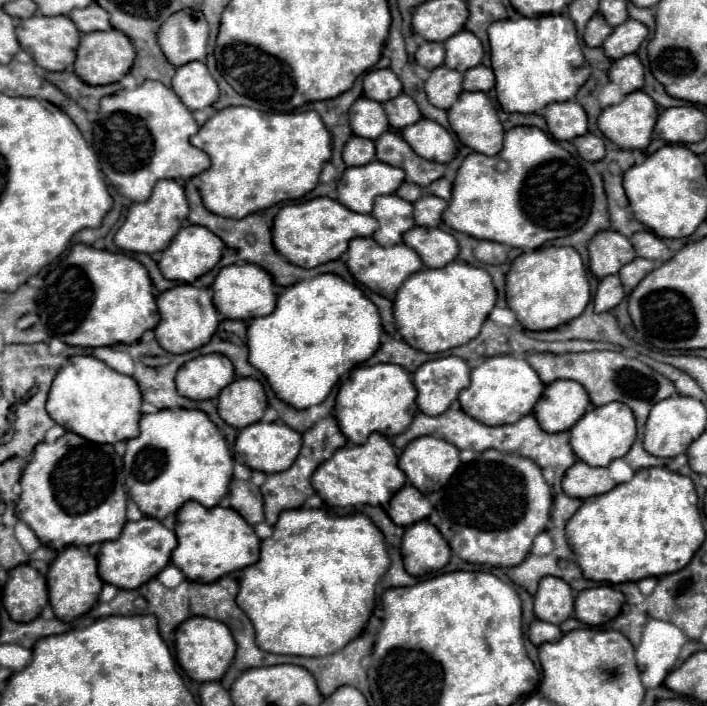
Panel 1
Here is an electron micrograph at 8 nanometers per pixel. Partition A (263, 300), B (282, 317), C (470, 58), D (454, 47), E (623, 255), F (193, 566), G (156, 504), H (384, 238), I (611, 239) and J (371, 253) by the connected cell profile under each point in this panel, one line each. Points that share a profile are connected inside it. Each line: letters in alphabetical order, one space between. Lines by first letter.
A
B
C D
E I
F
G
H
J

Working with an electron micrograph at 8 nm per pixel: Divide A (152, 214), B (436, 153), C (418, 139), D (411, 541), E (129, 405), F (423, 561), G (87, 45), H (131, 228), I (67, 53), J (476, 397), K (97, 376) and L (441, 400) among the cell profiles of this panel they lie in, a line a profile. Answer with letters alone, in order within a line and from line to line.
A H
B C
D F
E K
G
I
J
L

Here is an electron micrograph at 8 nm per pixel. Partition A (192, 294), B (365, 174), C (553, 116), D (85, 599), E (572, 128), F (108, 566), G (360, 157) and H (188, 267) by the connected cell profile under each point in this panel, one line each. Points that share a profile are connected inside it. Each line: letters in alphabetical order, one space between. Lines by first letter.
A
B
C E
D
F
G
H

